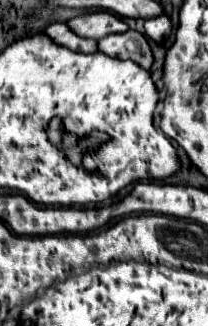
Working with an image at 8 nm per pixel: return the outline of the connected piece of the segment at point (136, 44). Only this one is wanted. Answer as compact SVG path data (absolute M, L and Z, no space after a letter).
M137 31L107 35L97 45L99 45L99 51L107 53L109 57L135 61L143 69L151 69L151 65L153 65L153 55L151 55L149 43L147 43L145 35L141 35Z

